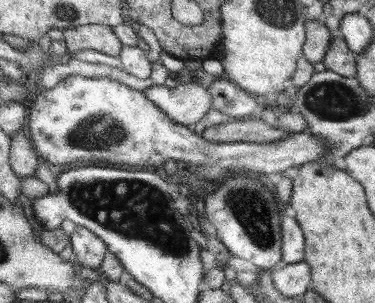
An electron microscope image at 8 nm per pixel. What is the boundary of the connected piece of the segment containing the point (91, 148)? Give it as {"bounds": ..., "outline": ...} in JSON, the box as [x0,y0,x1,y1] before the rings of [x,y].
{"bounds":[26,75,328,175],"outline":[[[72,75],[58,82],[55,88],[36,93],[30,100],[30,116],[26,123],[26,132],[40,159],[50,165],[66,165],[66,163],[114,163],[122,165],[137,165],[139,169],[154,168],[166,163],[169,159],[184,161],[189,165],[220,165],[226,169],[242,169],[256,171],[262,175],[287,174],[295,171],[306,163],[316,162],[326,156],[328,141],[313,137],[306,133],[292,133],[274,143],[212,143],[202,136],[187,129],[186,126],[175,123],[166,113],[144,93],[128,87],[110,77],[84,77]]]}

